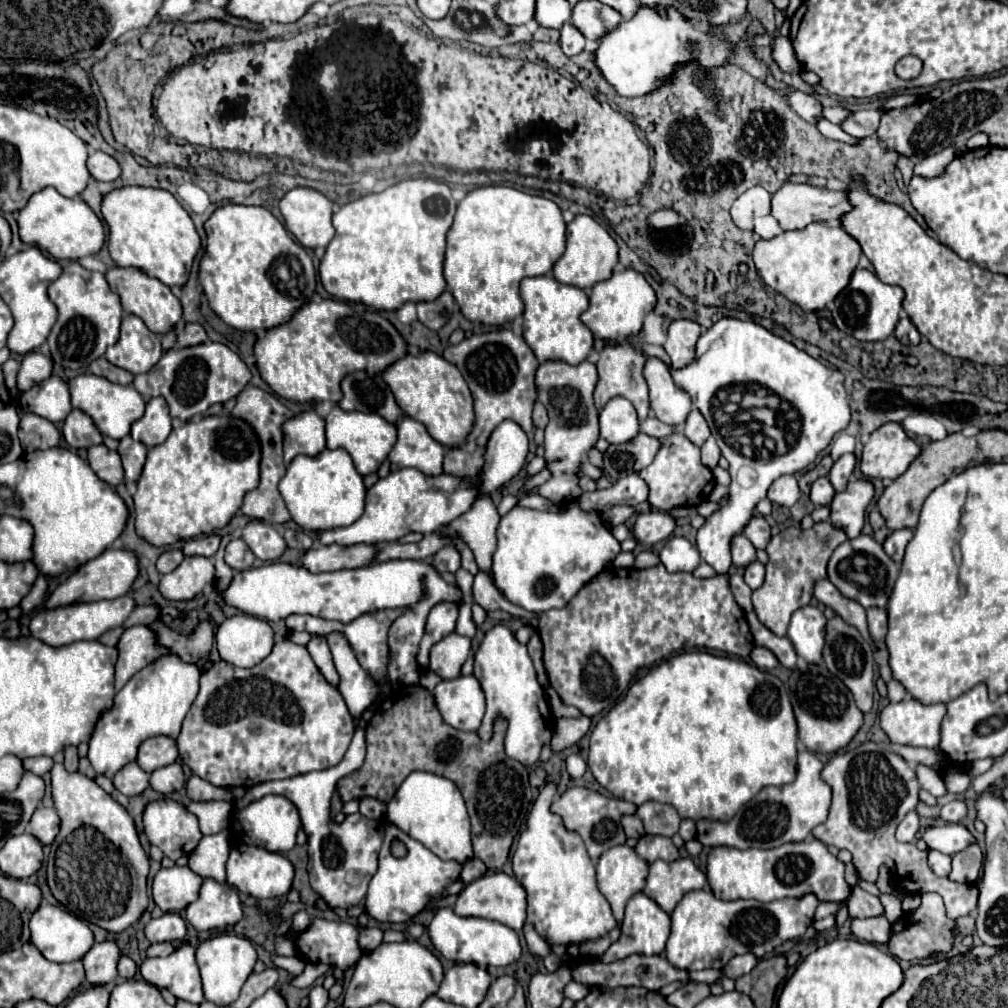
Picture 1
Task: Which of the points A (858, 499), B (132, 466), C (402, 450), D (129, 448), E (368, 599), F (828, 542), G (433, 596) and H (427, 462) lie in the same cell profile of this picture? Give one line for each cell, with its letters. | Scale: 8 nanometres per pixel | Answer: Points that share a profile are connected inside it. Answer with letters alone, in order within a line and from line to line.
A
B D
C H
E G
F

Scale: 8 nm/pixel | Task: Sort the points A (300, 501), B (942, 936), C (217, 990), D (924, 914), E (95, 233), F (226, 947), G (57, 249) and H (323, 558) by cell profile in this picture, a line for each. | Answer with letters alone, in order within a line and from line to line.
A
B D
C F
E G
H

